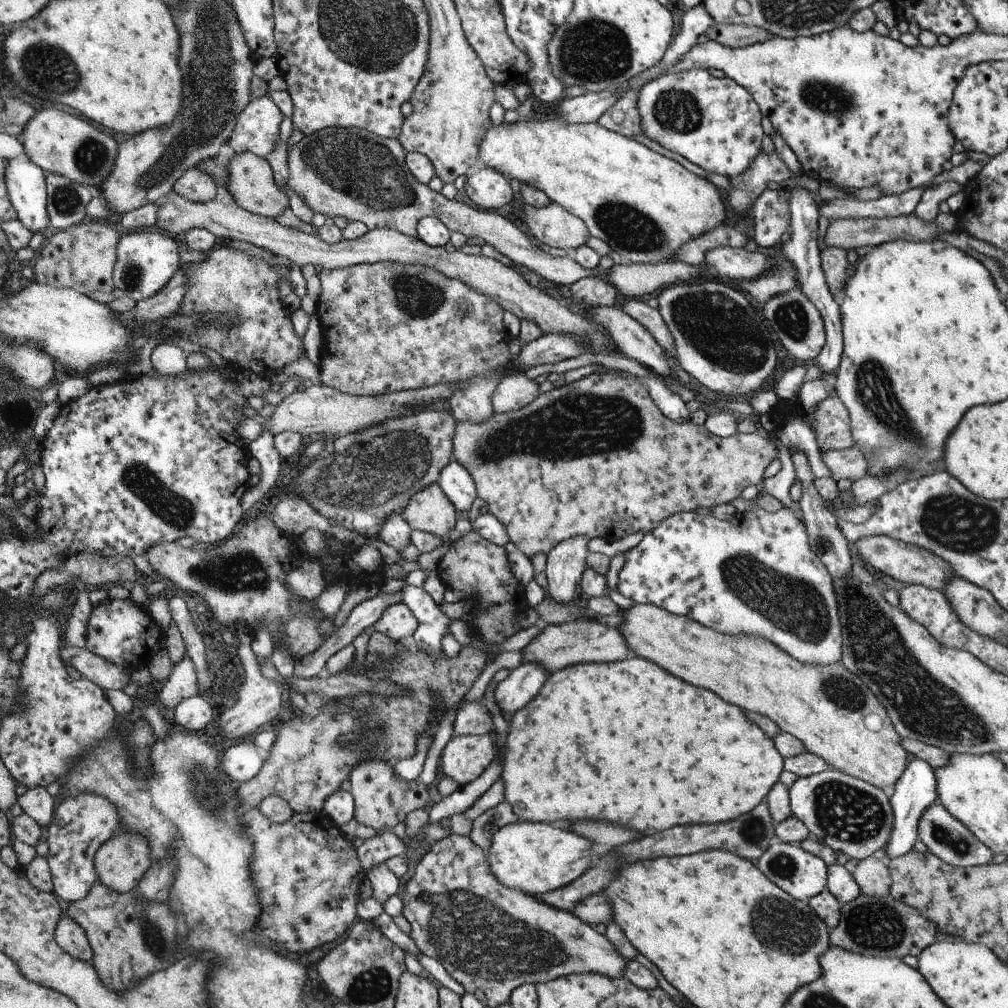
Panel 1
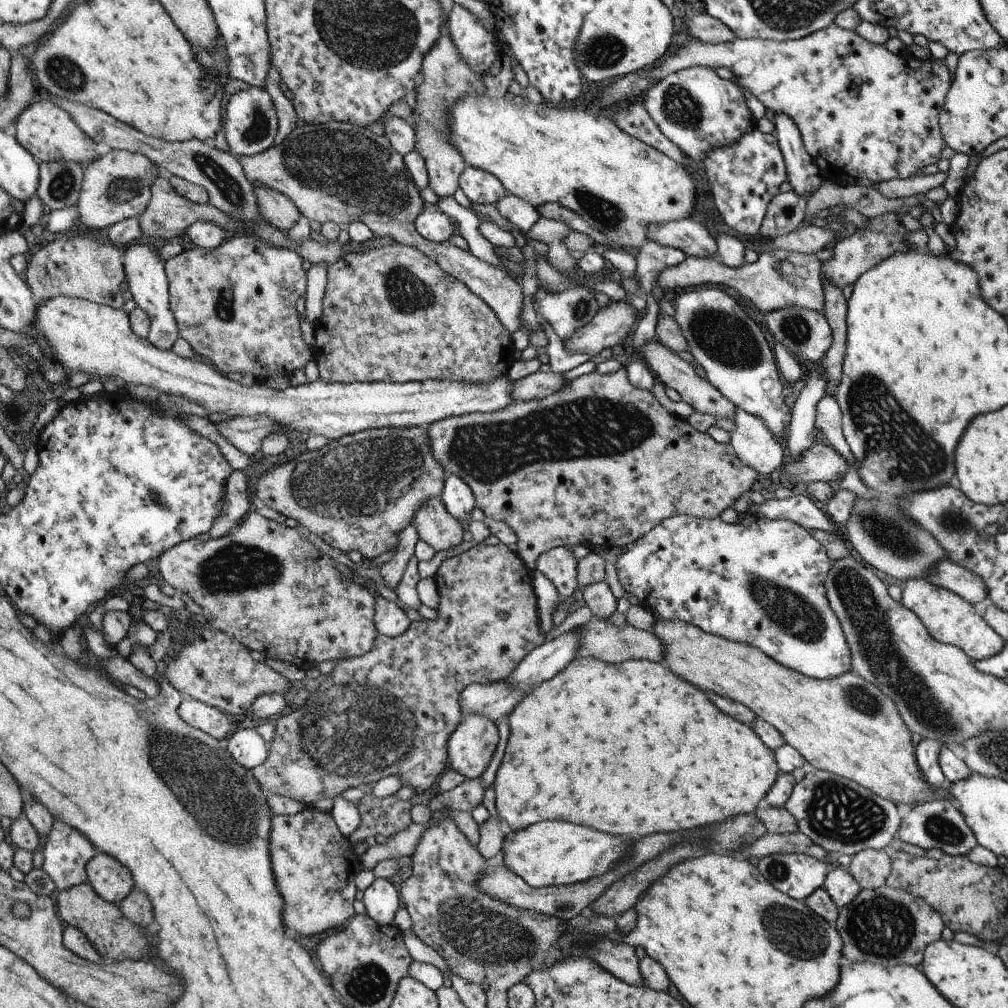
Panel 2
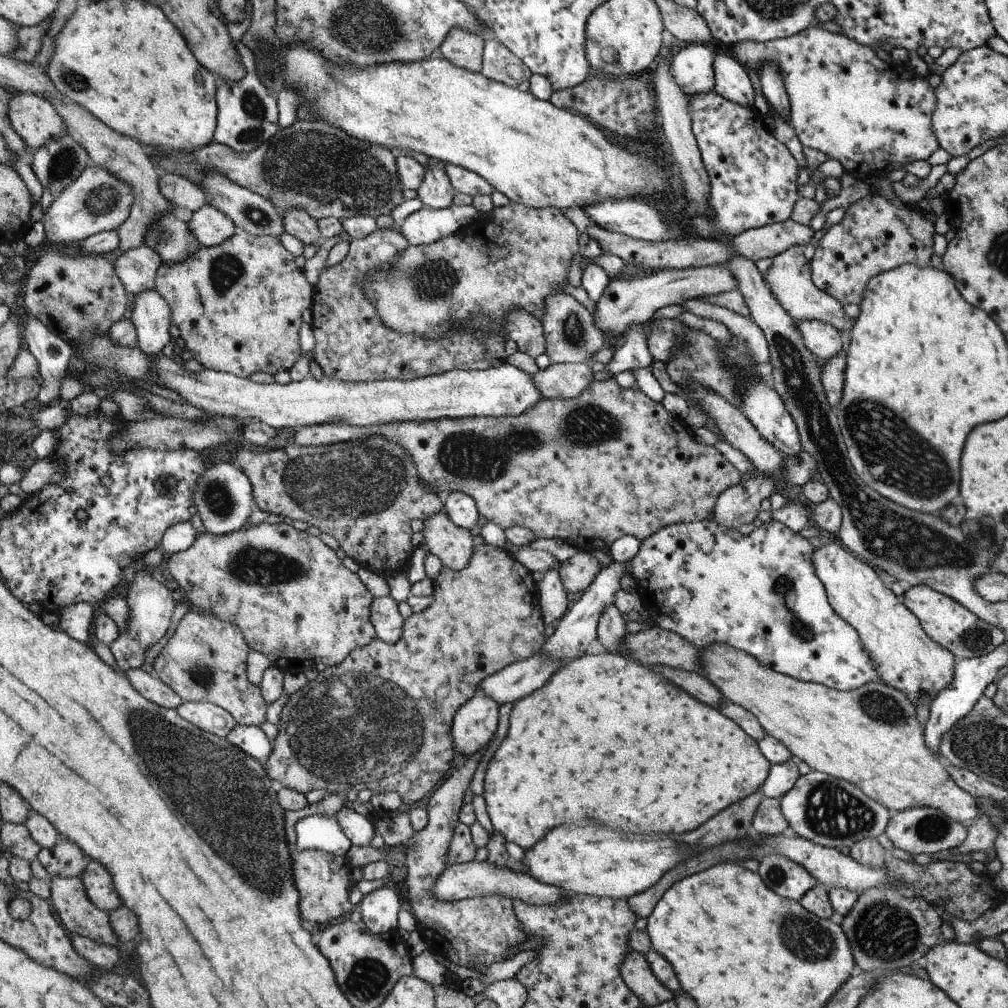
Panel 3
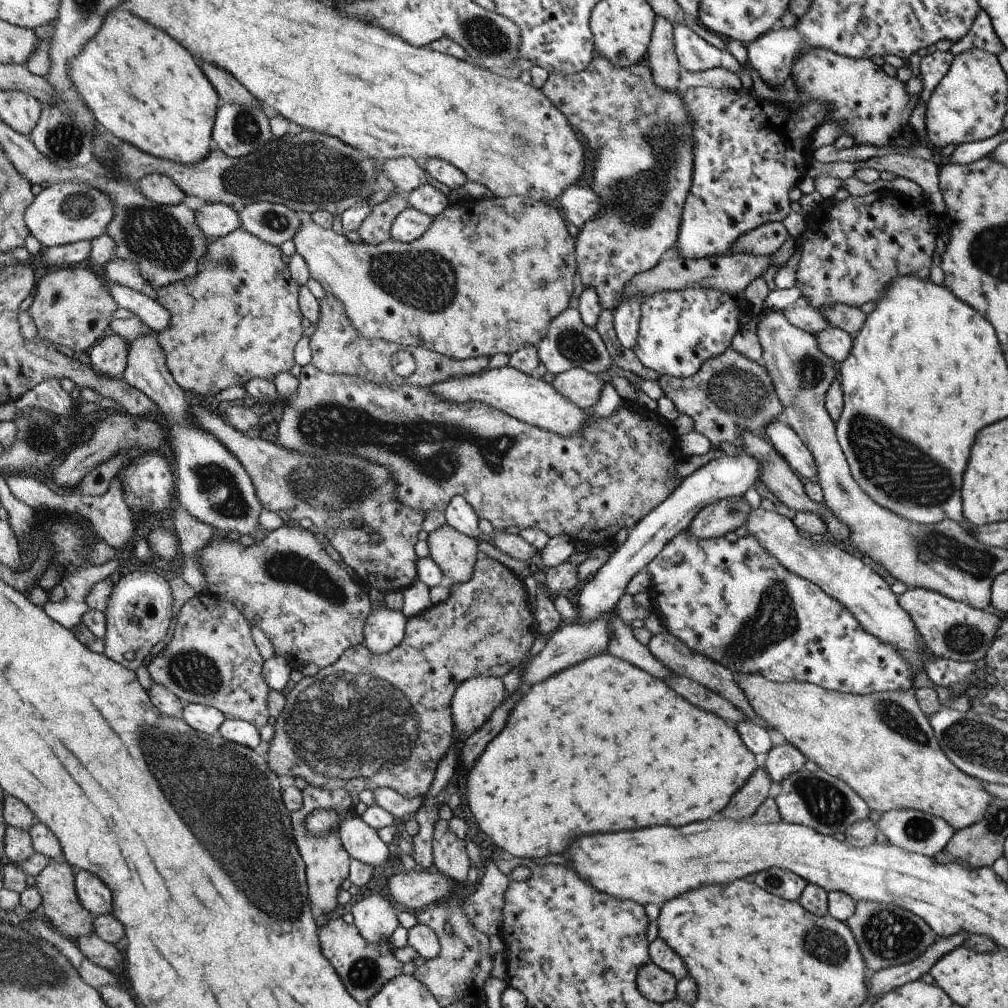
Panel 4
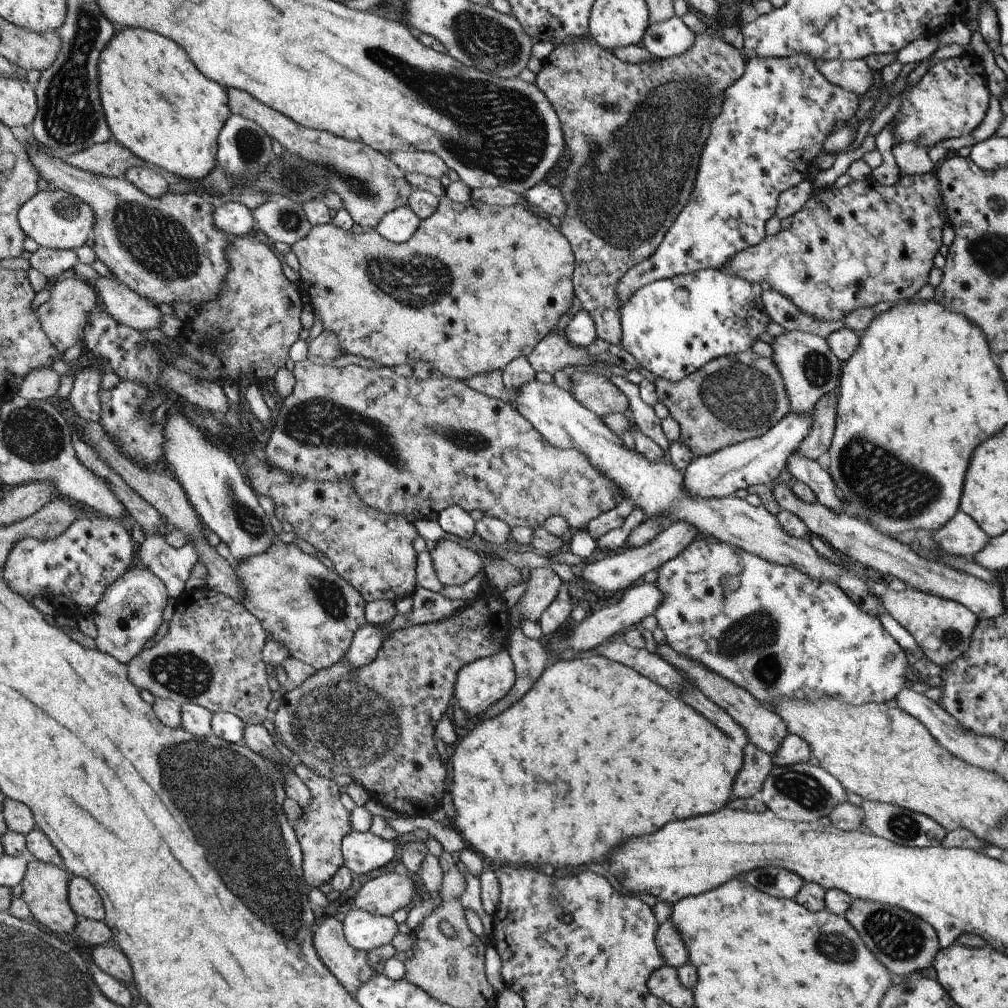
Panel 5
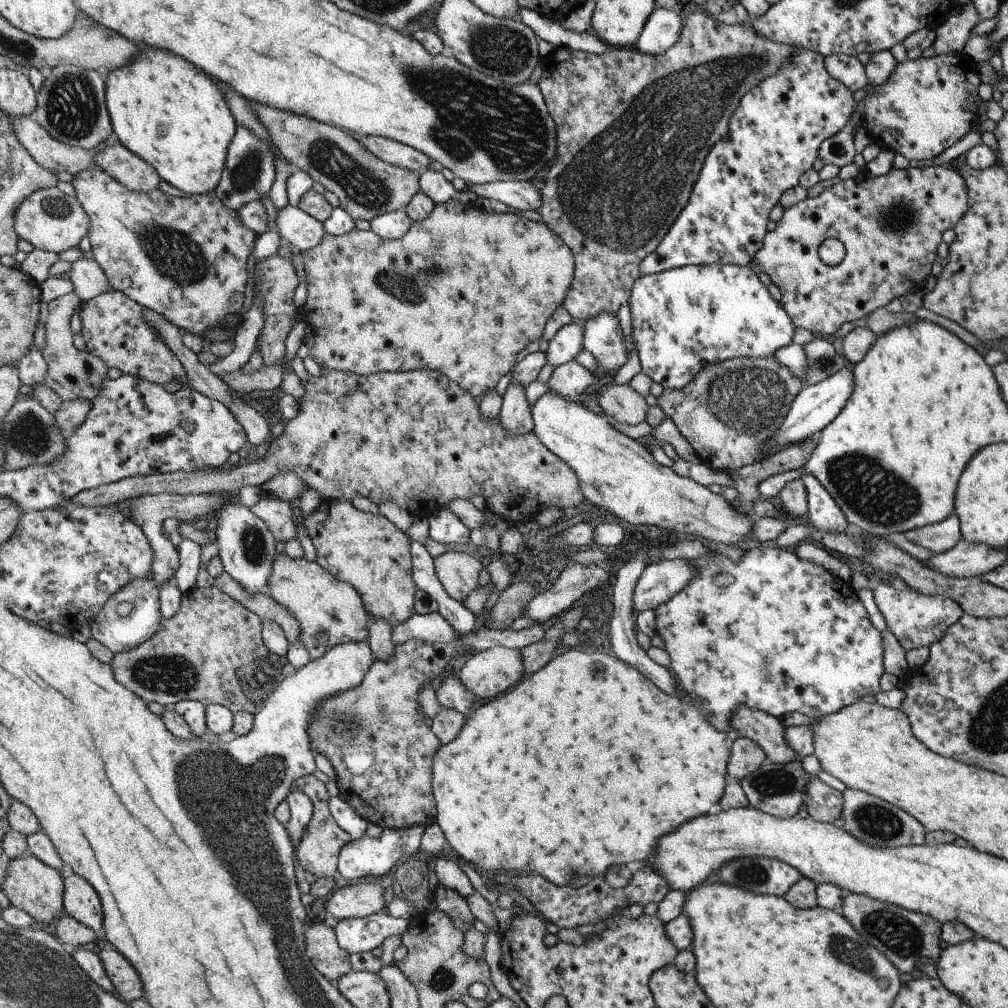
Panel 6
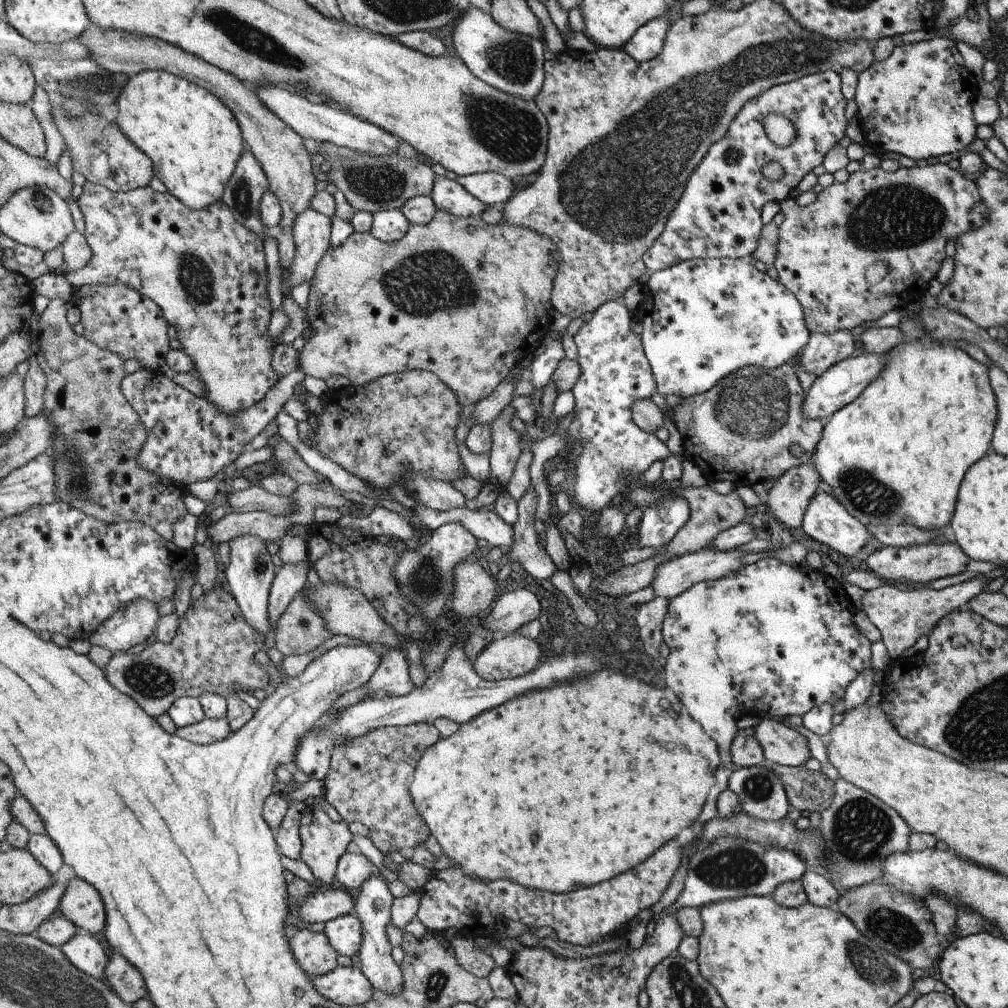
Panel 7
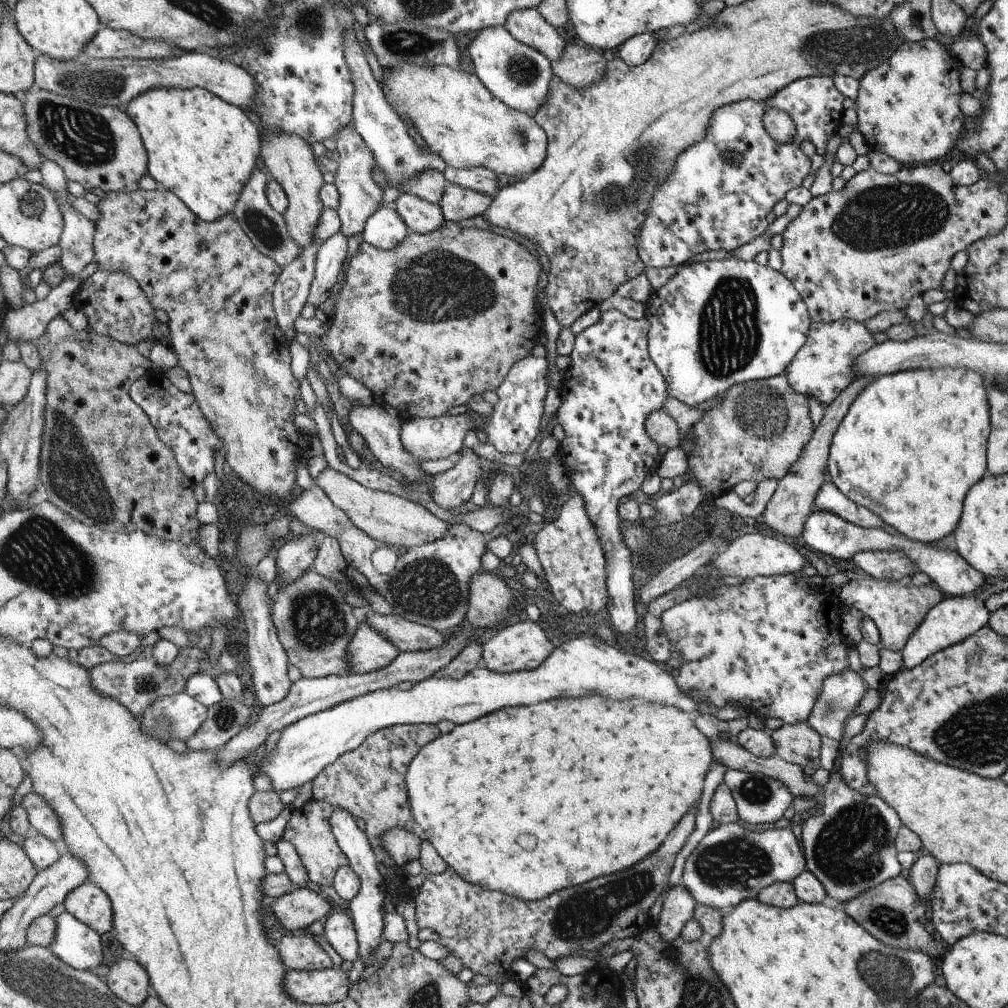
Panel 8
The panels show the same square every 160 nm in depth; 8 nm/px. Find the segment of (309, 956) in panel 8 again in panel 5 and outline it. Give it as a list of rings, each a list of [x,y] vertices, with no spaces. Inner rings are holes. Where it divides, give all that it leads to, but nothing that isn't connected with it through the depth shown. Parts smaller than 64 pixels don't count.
[[[335,917],[326,918],[315,932],[316,950],[322,962],[332,971],[349,992],[355,992],[376,972],[368,964],[368,953],[348,942],[343,922]]]

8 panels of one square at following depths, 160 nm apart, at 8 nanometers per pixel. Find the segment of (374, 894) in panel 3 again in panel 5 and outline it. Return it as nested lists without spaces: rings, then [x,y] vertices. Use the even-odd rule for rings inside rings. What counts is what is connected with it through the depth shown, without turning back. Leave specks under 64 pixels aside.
[[[352,908],[343,921],[348,942],[367,953],[378,946],[390,944],[398,933],[398,925],[392,916],[375,915],[356,908]]]

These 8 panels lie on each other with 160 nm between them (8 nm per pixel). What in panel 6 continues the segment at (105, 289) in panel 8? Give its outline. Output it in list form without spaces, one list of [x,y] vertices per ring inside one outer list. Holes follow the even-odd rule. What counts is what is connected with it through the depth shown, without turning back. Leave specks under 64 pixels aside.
[[[110,290],[102,292],[88,300],[80,312],[82,319],[82,338],[86,342],[86,350],[98,355],[110,368],[118,368],[123,374],[138,375],[148,382],[167,385],[176,376],[182,384],[189,386],[186,370],[178,361],[174,352],[162,340],[162,336],[144,320],[144,307],[122,292]]]

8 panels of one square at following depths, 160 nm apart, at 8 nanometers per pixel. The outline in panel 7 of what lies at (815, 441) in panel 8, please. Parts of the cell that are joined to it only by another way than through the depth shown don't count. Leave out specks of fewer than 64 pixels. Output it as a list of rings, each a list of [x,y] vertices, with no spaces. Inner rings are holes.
[[[809,461],[806,465],[788,470],[767,493],[764,504],[782,525],[802,527],[810,500],[823,488],[817,471]]]

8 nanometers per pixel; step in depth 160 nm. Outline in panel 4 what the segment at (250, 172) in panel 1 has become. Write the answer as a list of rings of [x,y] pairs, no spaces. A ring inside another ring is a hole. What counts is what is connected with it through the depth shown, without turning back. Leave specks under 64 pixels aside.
[[[494,195],[488,199],[464,199],[450,204],[443,213],[434,218],[435,222],[432,222],[431,229],[423,237],[410,243],[392,240],[376,245],[366,242],[355,243],[348,240],[345,234],[340,234],[332,228],[319,226],[312,220],[302,223],[293,240],[296,252],[304,258],[307,264],[310,278],[320,283],[326,294],[332,294],[334,298],[344,304],[344,310],[347,311],[352,327],[359,332],[362,338],[384,340],[400,346],[420,347],[459,360],[472,360],[472,358],[480,357],[491,359],[499,353],[510,356],[523,349],[524,346],[538,346],[549,333],[551,323],[564,310],[569,309],[572,290],[574,290],[572,280],[574,280],[578,256],[574,256],[576,244],[574,244],[574,238],[570,238],[570,234],[566,230],[566,222],[564,222],[562,214],[558,214],[556,208],[532,198],[496,197]]]

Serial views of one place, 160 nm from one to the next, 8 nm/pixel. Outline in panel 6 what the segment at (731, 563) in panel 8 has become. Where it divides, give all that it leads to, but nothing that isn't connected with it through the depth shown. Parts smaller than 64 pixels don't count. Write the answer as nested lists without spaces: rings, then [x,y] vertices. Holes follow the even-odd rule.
[[[686,558],[650,564],[634,588],[634,613],[655,610],[694,580],[696,568]]]

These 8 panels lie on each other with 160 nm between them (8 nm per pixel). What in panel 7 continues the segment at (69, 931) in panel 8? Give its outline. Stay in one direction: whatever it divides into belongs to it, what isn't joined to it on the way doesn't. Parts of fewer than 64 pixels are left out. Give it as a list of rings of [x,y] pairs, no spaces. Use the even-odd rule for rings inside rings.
[[[79,930],[72,941],[61,947],[61,951],[74,967],[86,975],[96,980],[106,978],[108,958],[104,954],[104,948],[92,935]]]

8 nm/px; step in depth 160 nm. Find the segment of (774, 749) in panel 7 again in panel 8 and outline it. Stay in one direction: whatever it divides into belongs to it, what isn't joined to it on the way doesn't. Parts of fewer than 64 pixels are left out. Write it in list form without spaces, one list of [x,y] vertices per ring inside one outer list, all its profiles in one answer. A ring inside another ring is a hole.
[[[808,722],[786,724],[769,731],[775,746],[775,754],[787,763],[804,768],[809,766],[818,770],[820,765],[820,738]]]

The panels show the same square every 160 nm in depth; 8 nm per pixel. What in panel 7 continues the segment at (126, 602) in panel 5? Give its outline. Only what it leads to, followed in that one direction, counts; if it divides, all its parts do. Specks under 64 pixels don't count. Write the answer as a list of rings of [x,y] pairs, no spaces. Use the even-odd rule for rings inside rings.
[[[147,599],[132,601],[101,624],[89,641],[113,653],[139,649],[153,634],[159,620],[158,605]]]

